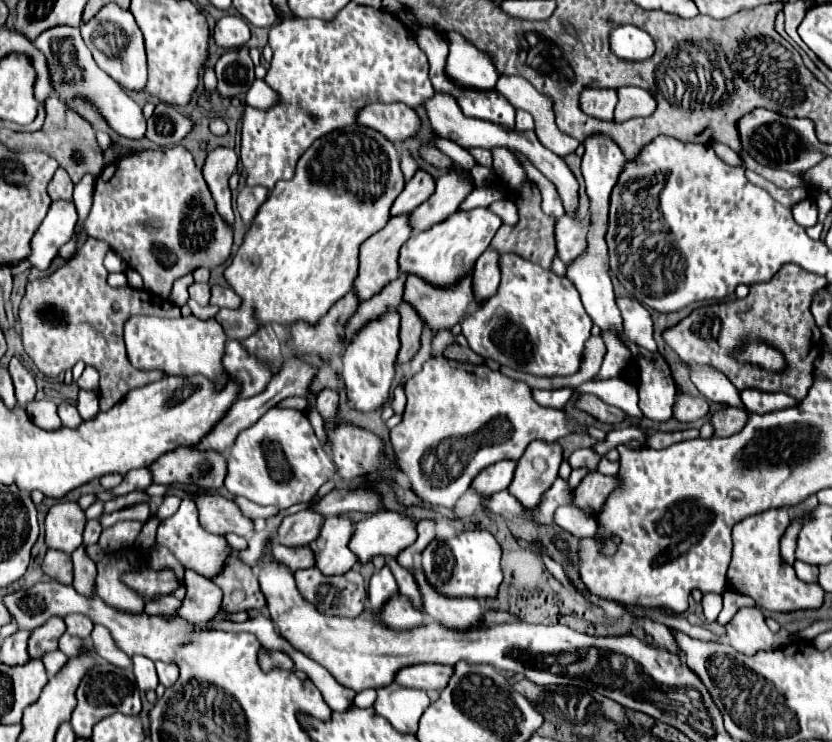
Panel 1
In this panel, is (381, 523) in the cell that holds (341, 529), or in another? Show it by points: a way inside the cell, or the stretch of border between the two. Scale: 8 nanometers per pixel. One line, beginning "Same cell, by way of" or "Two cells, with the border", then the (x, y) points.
Two cells, with the border (353, 525), (354, 531), (348, 546), (349, 549), (357, 556), (357, 565)

